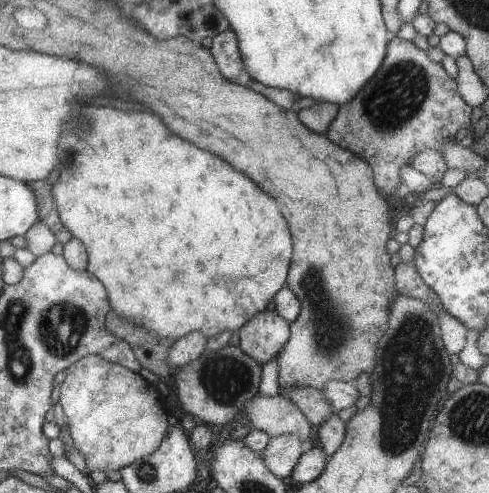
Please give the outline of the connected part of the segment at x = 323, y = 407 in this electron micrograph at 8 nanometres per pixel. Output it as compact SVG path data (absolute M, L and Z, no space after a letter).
M278 384L277 395L283 396L285 400L293 402L301 414L305 415L305 418L309 419L313 428L323 424L325 418L329 418L331 414L336 414L336 410L333 410L333 406L325 400L325 396L321 394L320 390L315 390L311 387L299 387L299 386L281 386Z

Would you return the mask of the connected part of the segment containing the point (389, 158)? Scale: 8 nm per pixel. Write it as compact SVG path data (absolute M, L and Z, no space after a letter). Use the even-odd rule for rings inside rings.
M397 35L389 42L380 68L361 90L347 102L338 107L333 120L327 126L327 138L337 142L337 146L369 162L373 167L373 178L376 178L381 192L386 195L402 195L405 184L401 184L401 168L411 166L413 156L430 149L441 153L444 142L449 142L463 128L468 128L471 118L469 106L457 92L457 83L445 72L441 63L429 60L426 51L419 50L411 41L400 39Z

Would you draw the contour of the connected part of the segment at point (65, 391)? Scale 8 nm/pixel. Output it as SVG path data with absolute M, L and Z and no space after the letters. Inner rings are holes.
M90 354L72 364L59 391L58 402L68 420L75 448L91 472L123 470L138 458L155 452L167 436L167 414L153 384L99 354Z

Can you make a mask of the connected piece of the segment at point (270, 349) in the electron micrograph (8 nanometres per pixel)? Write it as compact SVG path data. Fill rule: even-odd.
M261 310L237 330L238 347L261 365L276 358L289 338L289 323L275 312Z

